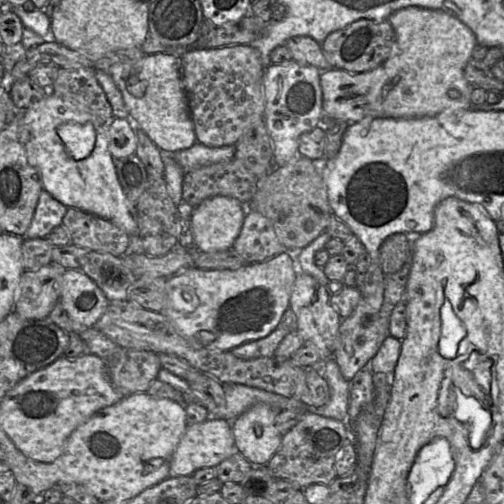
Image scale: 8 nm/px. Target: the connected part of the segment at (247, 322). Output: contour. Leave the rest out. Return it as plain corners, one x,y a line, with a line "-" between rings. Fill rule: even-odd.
280,253
263,262
251,263
236,270
229,269
202,269
192,267
167,278
165,287
165,307
163,313
171,320
173,325
194,347
210,350
231,351
232,349
250,341
268,336
281,323
283,314
290,307
290,296
293,284
299,269
295,267
292,258
287,253

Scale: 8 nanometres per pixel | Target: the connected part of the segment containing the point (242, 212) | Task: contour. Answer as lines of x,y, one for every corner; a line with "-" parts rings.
217,195
203,200
200,204
194,207
190,218
192,223
194,244
196,247
194,250
200,250
203,252
216,252
231,249
240,233
246,214
246,206
233,197

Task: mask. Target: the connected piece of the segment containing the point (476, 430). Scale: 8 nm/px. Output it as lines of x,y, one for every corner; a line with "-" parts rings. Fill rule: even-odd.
455,388
454,414
460,422
469,425
470,439
474,443
484,442
492,425
491,412
476,398
464,395
459,388

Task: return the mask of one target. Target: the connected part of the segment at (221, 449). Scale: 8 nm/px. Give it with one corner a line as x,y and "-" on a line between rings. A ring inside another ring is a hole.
210,416
207,420
187,426
170,464
169,477
191,476
196,470
216,467
236,450
231,422

